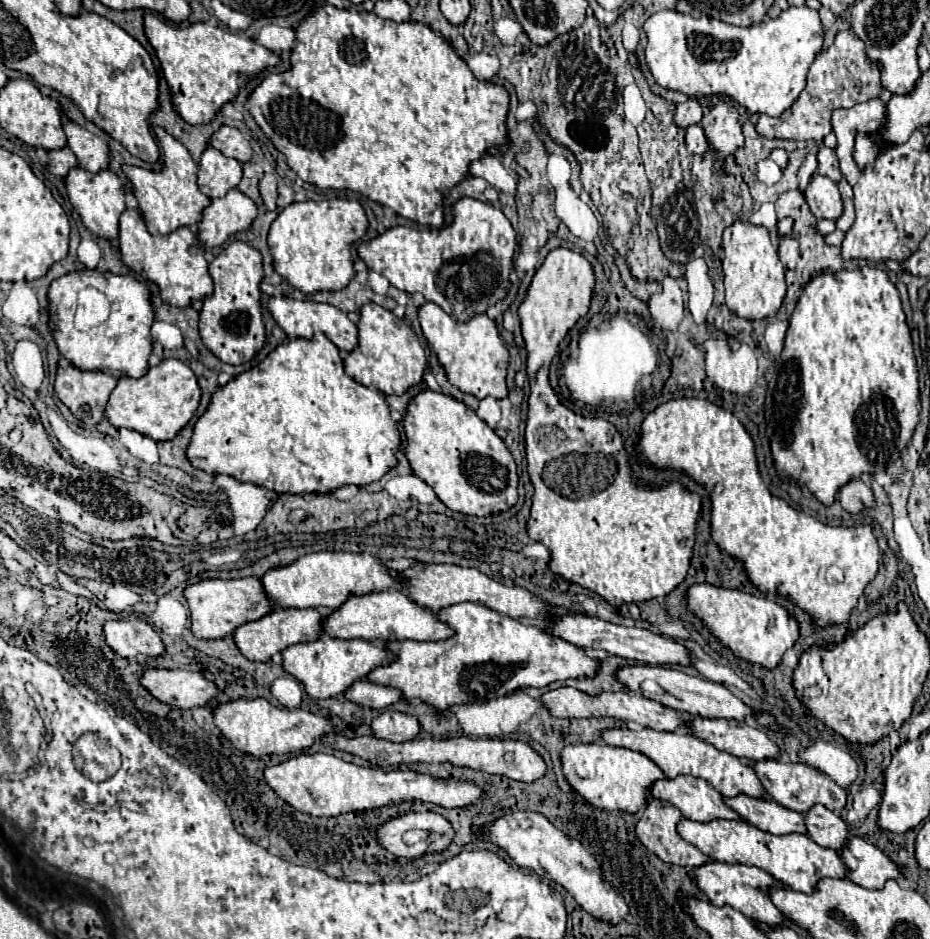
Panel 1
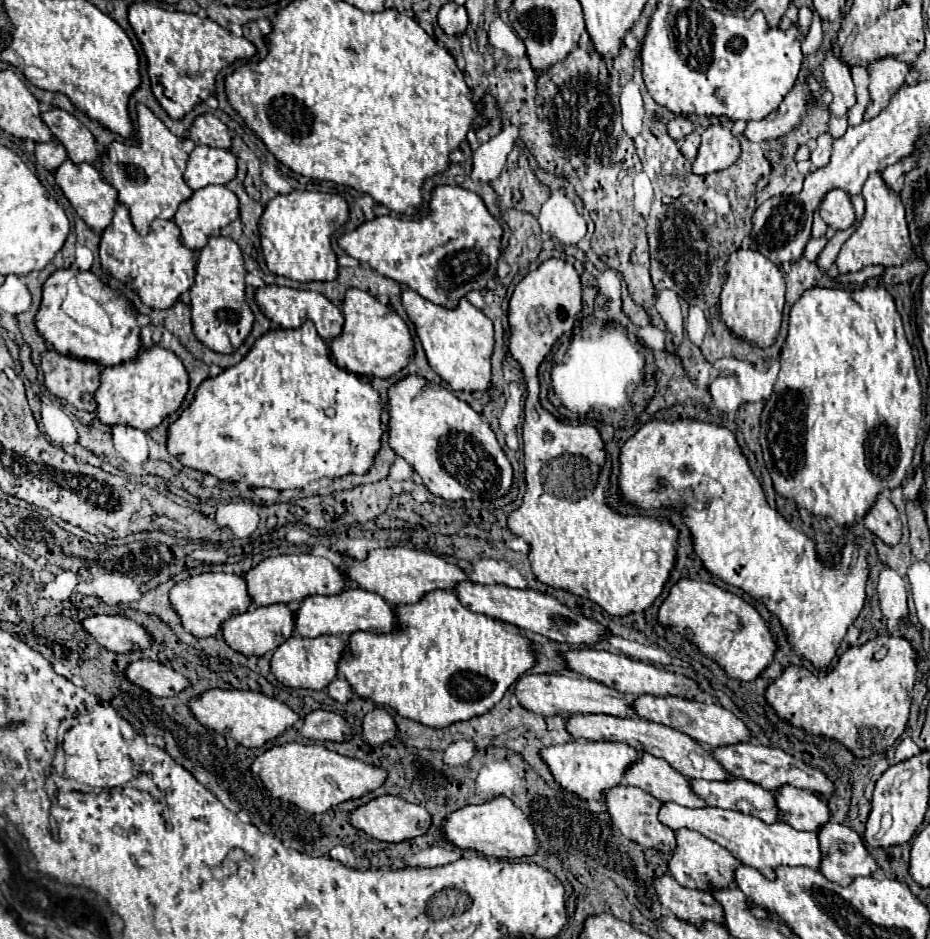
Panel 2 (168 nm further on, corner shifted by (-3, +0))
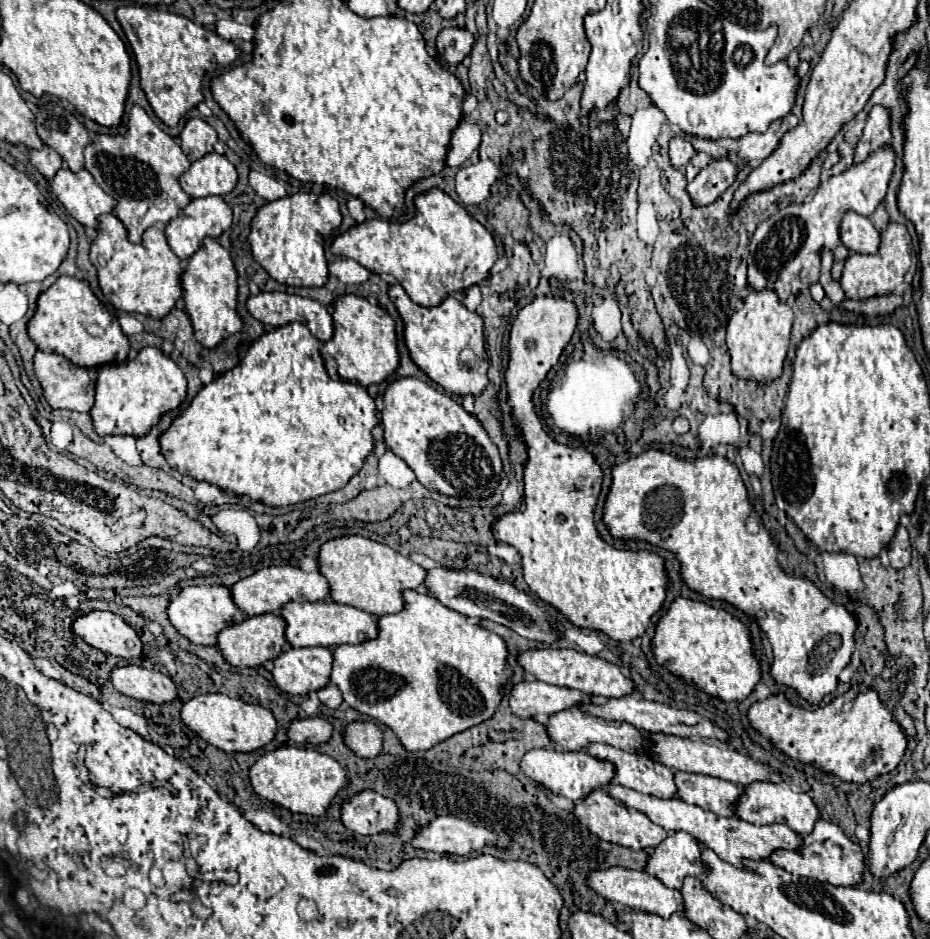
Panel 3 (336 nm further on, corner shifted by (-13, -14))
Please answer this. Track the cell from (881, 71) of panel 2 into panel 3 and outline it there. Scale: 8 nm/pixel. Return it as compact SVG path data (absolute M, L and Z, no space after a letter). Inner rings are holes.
M874 106L868 114L862 140L856 146L854 160L864 160L874 148L888 144L892 138L890 132L890 110L886 106Z

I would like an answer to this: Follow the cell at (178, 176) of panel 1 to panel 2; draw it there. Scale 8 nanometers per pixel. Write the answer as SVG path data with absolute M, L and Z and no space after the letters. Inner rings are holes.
M136 104L136 142L110 142L106 152L98 156L96 168L104 182L118 190L118 202L128 206L136 232L148 234L152 220L174 218L178 204L192 196L192 190L182 176L186 162L188 154L182 148L182 140L174 136L144 104Z

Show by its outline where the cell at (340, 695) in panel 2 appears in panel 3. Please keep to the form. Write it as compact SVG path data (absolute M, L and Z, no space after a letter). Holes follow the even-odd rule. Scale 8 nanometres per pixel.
M328 684L324 690L318 690L318 698L328 708L340 708L340 704L344 702L342 694L338 692L338 688L334 684Z

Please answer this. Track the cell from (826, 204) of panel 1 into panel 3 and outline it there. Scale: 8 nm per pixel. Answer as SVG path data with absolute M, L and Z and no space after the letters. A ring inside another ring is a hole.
M848 210L840 224L840 240L852 252L874 254L880 244L880 234L870 218Z

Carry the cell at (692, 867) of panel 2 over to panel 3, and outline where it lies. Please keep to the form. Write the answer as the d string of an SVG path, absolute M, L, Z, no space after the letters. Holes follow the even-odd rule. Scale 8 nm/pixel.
M688 832L670 834L658 848L654 848L648 866L648 874L656 874L668 888L682 890L686 876L706 876L706 866L702 862L702 848L694 836Z

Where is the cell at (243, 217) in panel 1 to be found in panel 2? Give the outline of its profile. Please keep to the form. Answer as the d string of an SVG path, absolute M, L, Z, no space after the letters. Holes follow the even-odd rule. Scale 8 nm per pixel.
M206 186L192 194L192 198L184 200L178 206L178 212L174 216L174 222L180 230L180 240L190 250L200 250L206 246L206 236L218 234L224 226L228 226L232 220L238 218L238 198L234 192L230 192L226 186Z

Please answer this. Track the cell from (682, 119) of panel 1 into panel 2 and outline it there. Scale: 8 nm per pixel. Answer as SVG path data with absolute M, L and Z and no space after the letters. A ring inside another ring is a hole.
M676 116L674 120L668 122L666 132L668 132L668 136L670 136L672 140L682 142L690 132L694 132L694 124L692 124L686 116Z

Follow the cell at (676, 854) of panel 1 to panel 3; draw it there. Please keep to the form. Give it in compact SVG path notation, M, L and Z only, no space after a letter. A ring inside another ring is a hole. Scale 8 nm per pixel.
M606 790L592 792L586 800L576 804L576 816L594 832L598 838L606 842L616 842L620 846L632 848L632 850L644 850L644 848L656 848L662 840L666 840L666 830L658 824L654 824L644 812L638 812L636 808L626 806L624 802L612 798Z

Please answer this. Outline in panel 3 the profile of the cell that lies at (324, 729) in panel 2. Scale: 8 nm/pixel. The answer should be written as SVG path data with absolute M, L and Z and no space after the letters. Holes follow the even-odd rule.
M306 718L306 720L296 720L290 724L288 728L288 738L294 740L300 746L318 746L318 744L326 744L332 738L332 724L324 718Z

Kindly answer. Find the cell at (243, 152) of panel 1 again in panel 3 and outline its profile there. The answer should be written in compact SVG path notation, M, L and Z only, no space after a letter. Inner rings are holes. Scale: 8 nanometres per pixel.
M192 118L186 122L182 134L180 134L180 140L182 140L182 150L186 152L188 160L200 160L202 156L214 152L214 144L218 142L218 134L216 130L200 120L200 118Z

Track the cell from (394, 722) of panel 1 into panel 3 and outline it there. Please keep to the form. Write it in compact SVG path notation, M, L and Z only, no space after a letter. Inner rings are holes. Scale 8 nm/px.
M352 722L346 726L344 742L360 758L376 758L382 752L384 732L372 722Z

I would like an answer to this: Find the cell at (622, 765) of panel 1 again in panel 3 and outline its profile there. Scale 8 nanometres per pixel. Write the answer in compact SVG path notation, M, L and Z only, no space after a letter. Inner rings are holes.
M544 748L530 750L522 758L522 770L528 778L544 784L554 794L566 796L572 802L584 800L586 796L590 796L590 792L606 788L610 782L614 782L616 776L616 768L612 762L594 758L588 752L558 752L558 750L544 750Z

